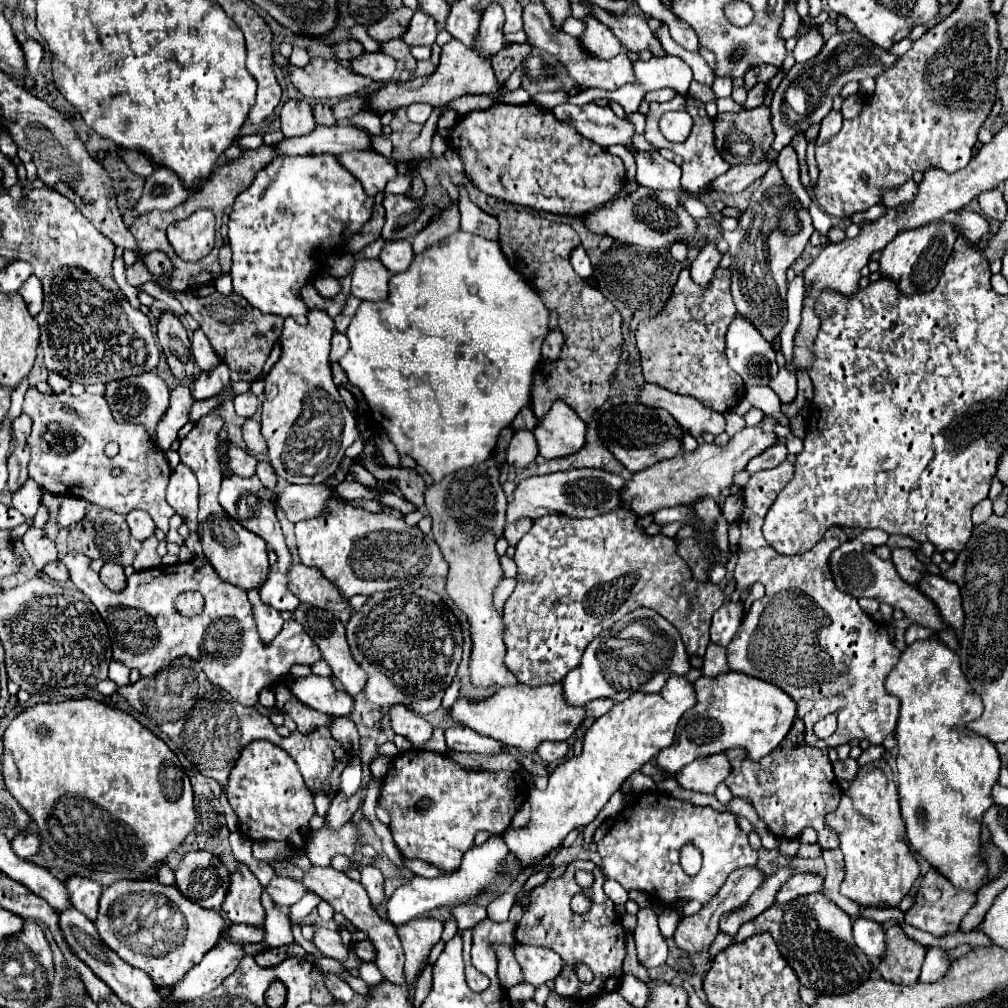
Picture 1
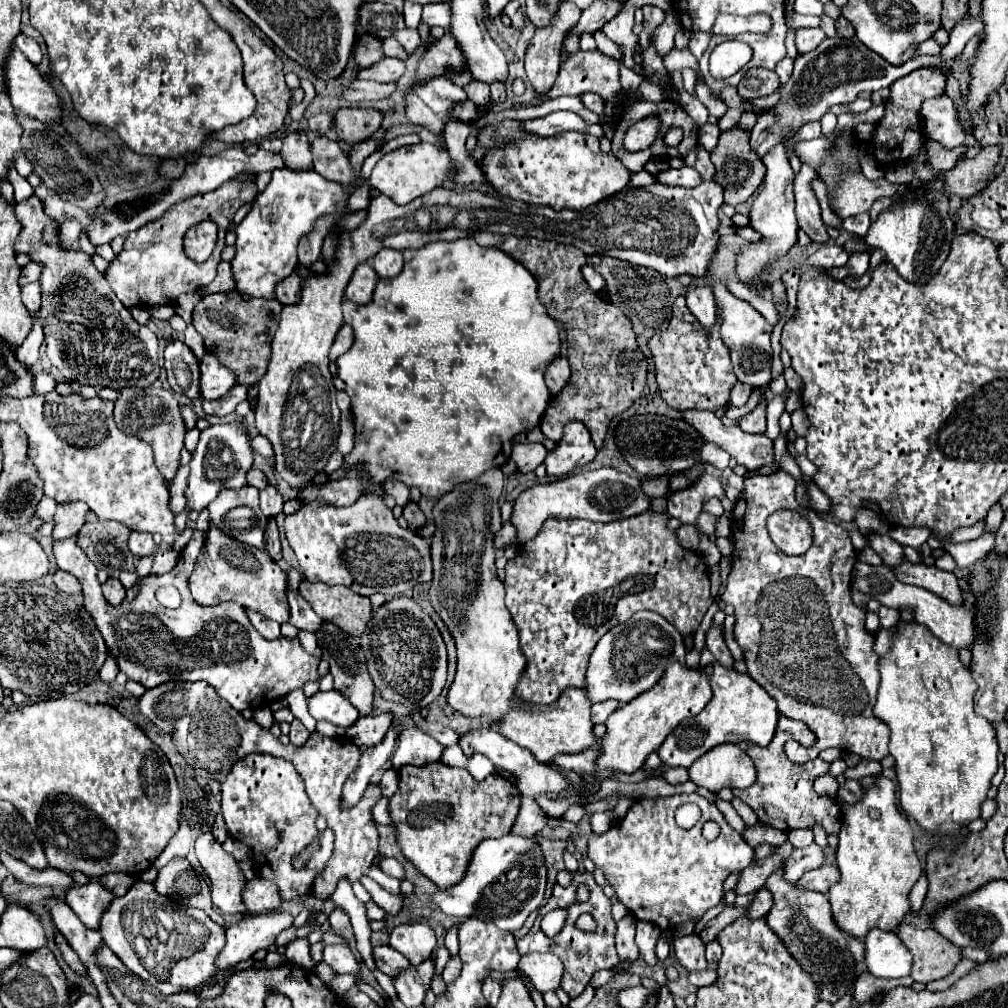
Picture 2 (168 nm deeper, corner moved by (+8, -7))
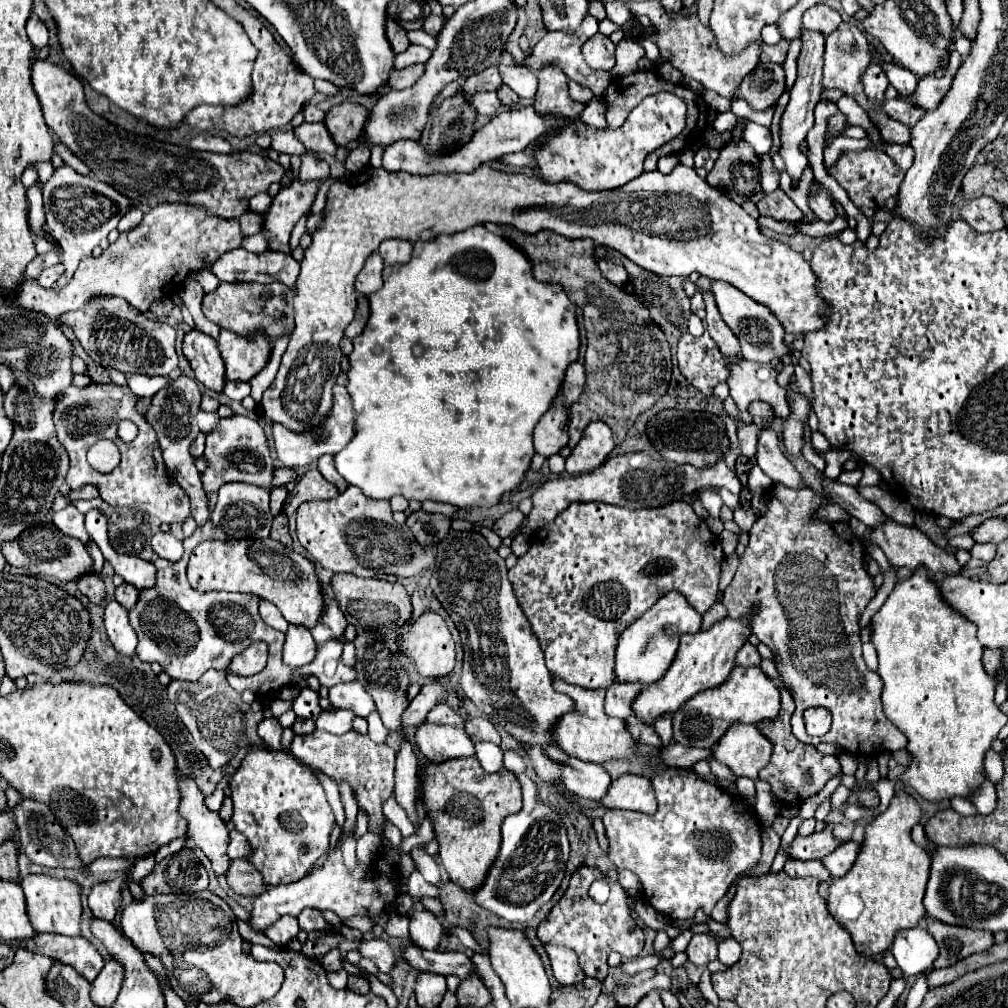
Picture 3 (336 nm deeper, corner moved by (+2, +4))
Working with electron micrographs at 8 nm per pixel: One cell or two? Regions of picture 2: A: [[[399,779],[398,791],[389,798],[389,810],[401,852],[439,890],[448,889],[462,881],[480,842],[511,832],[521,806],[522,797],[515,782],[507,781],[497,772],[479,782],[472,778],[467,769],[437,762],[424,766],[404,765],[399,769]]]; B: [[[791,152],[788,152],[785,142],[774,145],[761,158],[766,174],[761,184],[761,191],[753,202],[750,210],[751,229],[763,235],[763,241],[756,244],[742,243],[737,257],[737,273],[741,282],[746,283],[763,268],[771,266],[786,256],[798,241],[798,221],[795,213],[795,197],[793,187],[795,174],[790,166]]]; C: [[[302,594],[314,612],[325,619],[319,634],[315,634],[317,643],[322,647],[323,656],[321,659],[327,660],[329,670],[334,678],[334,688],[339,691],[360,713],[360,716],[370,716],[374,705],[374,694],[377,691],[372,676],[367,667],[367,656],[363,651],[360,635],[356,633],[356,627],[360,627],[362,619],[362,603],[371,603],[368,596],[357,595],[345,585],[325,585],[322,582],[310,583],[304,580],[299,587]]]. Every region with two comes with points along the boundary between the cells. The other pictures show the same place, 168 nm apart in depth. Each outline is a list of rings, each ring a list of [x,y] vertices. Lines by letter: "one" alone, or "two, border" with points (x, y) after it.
A: one
B: one
C: two, border (325, 622), (332, 622), (342, 630), (353, 635)

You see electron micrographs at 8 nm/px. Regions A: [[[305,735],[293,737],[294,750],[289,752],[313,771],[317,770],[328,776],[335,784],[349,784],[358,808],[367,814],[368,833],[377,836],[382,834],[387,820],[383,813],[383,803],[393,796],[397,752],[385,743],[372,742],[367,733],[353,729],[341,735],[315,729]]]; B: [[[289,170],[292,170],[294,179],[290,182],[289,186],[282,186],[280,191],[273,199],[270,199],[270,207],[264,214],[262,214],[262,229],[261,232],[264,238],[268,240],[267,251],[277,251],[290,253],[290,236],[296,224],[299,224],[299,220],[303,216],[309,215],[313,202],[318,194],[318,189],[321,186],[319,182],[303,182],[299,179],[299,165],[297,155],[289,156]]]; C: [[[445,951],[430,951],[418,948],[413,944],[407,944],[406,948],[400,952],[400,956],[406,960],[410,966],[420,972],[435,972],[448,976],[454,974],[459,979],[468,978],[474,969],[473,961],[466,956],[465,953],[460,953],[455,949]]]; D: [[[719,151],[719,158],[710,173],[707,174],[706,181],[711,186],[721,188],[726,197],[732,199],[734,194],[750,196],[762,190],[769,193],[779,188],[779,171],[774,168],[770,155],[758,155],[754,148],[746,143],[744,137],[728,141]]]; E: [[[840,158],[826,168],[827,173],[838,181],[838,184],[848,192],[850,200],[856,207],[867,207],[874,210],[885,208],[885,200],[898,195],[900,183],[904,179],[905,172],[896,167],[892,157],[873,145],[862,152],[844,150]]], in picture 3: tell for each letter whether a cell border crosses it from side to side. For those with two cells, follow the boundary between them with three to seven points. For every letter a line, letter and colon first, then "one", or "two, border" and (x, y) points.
A: one
B: one
C: one
D: two, border (761, 155), (758, 165), (761, 190)
E: one

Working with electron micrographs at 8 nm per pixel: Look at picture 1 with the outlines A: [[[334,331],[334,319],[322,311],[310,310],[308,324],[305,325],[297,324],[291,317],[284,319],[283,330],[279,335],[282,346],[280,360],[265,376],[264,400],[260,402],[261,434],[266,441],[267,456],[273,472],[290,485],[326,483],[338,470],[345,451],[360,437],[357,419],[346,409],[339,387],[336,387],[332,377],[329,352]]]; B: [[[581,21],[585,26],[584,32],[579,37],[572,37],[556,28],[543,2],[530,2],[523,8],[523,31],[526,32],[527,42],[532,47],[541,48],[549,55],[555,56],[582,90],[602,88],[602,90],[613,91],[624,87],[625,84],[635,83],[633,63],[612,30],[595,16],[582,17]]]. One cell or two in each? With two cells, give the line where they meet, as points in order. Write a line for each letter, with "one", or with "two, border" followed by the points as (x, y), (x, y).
A: one
B: two, border (577, 37), (579, 45), (597, 59), (608, 59), (623, 50)

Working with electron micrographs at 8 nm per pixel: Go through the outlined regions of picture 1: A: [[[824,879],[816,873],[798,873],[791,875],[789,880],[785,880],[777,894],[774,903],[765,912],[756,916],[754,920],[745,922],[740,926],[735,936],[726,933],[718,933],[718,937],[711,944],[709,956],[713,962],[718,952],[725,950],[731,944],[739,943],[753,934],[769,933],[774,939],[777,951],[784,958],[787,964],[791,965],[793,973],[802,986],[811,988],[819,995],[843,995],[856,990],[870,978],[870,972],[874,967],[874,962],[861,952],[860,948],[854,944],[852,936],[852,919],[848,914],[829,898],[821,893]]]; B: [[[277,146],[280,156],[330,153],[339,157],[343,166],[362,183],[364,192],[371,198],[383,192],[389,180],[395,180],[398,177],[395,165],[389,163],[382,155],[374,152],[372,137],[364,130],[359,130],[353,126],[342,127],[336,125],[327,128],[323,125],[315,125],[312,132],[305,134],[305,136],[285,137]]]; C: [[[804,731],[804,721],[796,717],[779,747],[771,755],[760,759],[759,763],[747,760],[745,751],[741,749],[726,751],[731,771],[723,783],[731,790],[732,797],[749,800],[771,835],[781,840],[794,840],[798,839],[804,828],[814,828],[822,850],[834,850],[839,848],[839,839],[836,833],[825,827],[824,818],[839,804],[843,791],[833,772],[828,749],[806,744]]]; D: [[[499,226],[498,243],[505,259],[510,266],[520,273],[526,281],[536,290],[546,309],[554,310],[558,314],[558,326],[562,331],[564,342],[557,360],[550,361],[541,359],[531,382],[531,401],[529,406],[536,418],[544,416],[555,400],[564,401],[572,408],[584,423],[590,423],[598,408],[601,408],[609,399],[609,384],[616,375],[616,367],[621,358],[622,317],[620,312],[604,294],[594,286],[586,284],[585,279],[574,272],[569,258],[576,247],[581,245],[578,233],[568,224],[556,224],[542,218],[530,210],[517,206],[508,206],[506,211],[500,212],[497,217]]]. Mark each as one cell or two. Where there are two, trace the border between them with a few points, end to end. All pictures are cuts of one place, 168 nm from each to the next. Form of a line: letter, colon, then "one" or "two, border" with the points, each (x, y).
A: two, border (820, 893), (812, 892), (798, 895), (785, 903), (774, 902)
B: two, border (373, 151), (352, 150), (344, 152), (339, 157)
C: one
D: one

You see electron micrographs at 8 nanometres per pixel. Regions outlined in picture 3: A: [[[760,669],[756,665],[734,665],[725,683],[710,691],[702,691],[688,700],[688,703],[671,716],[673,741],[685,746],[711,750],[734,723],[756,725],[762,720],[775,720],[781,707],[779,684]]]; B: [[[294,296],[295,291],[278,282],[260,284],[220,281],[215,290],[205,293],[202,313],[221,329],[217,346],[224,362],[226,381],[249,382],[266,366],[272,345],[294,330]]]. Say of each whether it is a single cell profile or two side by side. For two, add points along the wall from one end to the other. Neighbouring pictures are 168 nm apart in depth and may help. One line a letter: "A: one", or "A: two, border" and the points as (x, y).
A: one
B: two, border (221, 329), (229, 329), (248, 338), (260, 332), (271, 346)

